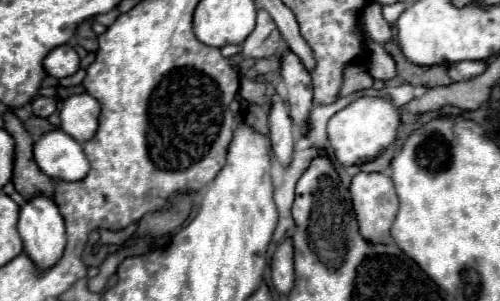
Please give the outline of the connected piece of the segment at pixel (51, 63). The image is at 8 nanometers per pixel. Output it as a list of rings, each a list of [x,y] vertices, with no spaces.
[[[63,44],[59,48],[53,48],[47,54],[47,58],[43,60],[43,66],[47,74],[55,78],[65,78],[79,70],[79,56],[71,44]]]

